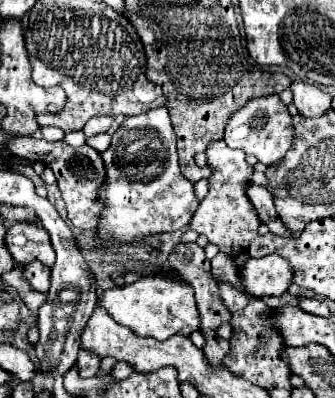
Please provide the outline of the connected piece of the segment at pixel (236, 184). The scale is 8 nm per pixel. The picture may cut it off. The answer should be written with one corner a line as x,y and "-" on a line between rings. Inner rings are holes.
215,140
205,150
209,166
213,168
213,174
209,176
209,192
201,200
199,208
195,210
189,228
197,234
205,234
209,242
217,244
221,252
229,254
231,258
239,256
247,250
249,242
257,236
257,228
261,224
253,204
249,204
249,198
245,196
245,188
251,184
251,174
255,172
253,166
247,164
245,152
231,150
223,140

